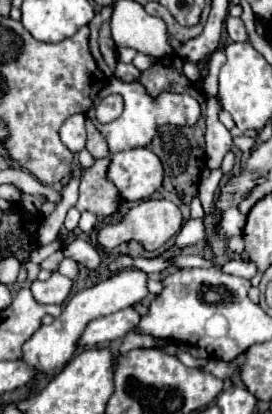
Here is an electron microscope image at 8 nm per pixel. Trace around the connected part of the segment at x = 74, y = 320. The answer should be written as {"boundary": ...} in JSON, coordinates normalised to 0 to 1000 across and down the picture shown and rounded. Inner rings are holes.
{"boundary":[[[463,647],[449,657],[426,657],[419,667],[404,667],[397,676],[368,676],[360,686],[272,710],[250,734],[235,739],[228,758],[176,787],[154,787],[96,831],[88,831],[88,870],[132,889],[154,903],[199,903],[213,894],[235,889],[235,879],[272,860],[279,845],[279,826],[301,807],[301,797],[316,792],[316,783],[346,768],[390,763],[390,758],[419,758],[449,744],[478,744],[500,729],[522,729],[537,720],[537,662],[515,652],[485,652]]]}

